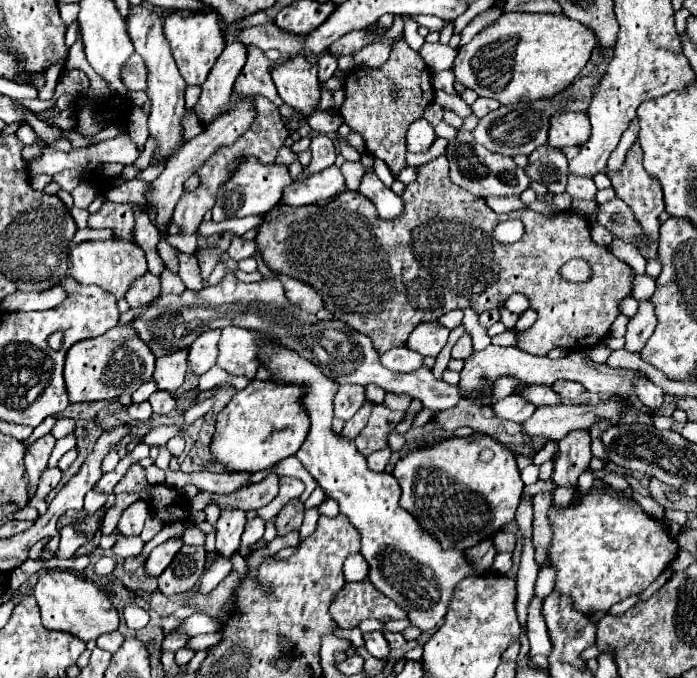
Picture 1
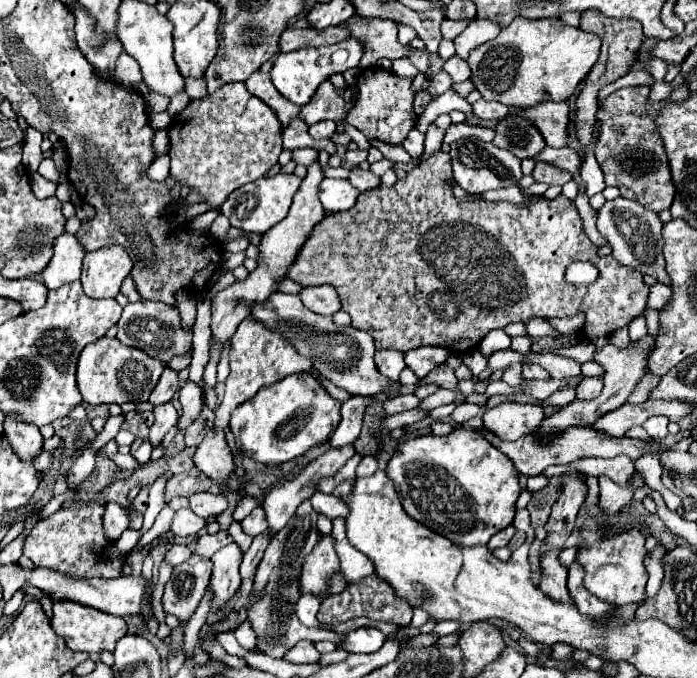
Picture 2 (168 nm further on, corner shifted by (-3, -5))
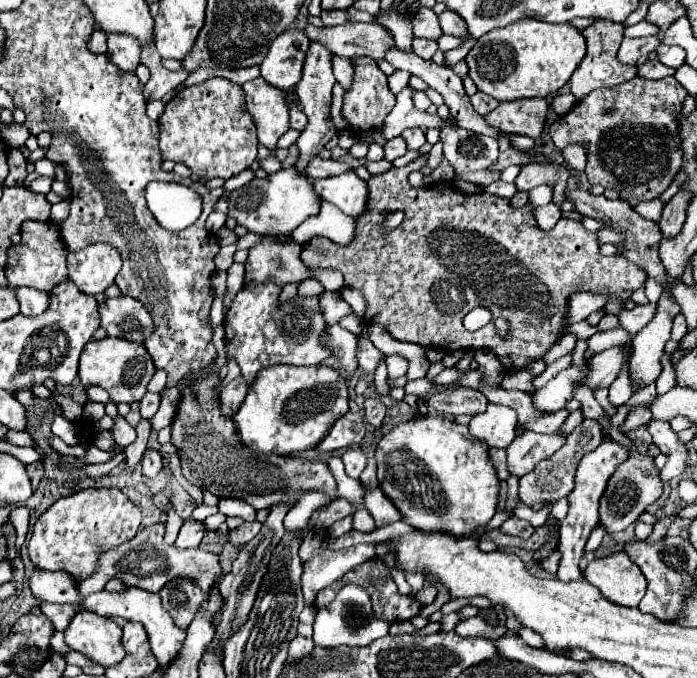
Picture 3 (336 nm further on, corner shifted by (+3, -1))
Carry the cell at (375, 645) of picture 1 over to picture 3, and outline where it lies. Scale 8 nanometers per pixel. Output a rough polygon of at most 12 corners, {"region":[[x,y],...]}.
{"region":[[349,583],[317,611],[313,641],[365,647],[387,635],[369,595]]}

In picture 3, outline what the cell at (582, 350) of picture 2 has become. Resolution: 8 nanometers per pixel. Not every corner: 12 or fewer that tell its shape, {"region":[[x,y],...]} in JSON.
{"region":[[619,327],[595,333],[587,339],[587,355],[631,341],[631,335]]}

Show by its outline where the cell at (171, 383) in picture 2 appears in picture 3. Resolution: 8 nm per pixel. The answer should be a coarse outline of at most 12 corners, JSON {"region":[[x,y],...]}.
{"region":[[145,393],[141,417],[151,419],[159,409],[159,393]]}

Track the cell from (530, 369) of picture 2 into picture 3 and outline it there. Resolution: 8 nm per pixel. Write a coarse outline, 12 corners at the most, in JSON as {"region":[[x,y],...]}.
{"region":[[565,333],[543,355],[543,363],[551,365],[569,355],[577,341],[575,335]]}

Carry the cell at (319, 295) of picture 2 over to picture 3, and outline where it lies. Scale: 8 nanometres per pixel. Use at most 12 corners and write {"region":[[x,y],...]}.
{"region":[[321,293],[319,307],[327,323],[351,313],[341,293]]}

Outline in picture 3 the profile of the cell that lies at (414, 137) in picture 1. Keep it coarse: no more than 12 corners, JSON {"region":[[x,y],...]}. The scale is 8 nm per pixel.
{"region":[[403,137],[387,141],[385,159],[395,161],[407,153]]}

